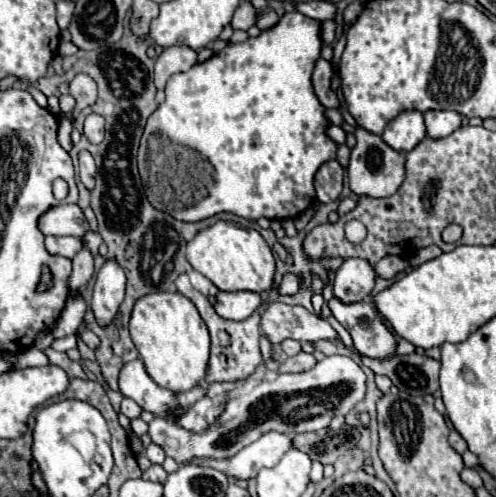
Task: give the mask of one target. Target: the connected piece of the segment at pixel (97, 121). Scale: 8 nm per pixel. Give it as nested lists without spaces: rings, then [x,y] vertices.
[[[90,114],[84,120],[84,136],[92,144],[100,144],[104,140],[104,118],[100,114]]]

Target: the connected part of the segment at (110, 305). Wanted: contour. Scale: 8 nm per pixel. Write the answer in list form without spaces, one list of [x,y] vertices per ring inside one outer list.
[[[106,260],[106,264],[100,268],[96,276],[94,298],[90,302],[98,326],[106,328],[114,322],[116,312],[124,300],[124,288],[126,288],[126,278],[122,268],[116,264],[116,260]]]

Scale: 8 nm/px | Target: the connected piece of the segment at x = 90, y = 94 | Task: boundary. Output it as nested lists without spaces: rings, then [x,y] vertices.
[[[76,74],[70,80],[70,94],[76,98],[76,108],[92,106],[96,102],[96,82],[86,74]]]

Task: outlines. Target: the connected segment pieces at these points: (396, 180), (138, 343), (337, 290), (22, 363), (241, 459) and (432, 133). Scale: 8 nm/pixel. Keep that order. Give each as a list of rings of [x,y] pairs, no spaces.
[[[356,128],[356,146],[352,148],[350,164],[348,164],[348,180],[350,190],[356,196],[370,196],[370,198],[388,198],[392,196],[404,180],[404,154],[392,150],[380,136],[364,132]]]
[[[158,292],[140,298],[132,310],[130,334],[148,376],[158,386],[182,394],[204,382],[210,360],[210,336],[196,306],[186,296]]]
[[[344,260],[332,282],[334,296],[344,304],[362,302],[372,292],[374,278],[374,268],[366,260]]]
[[[28,348],[26,352],[22,352],[14,364],[14,368],[28,368],[28,366],[46,366],[48,358],[36,350],[36,348]]]
[[[268,432],[260,436],[260,440],[252,442],[248,448],[242,448],[236,456],[228,460],[192,460],[192,462],[202,466],[214,466],[216,470],[224,472],[228,478],[250,480],[262,468],[278,464],[280,456],[288,450],[290,450],[290,436],[280,432]]]
[[[444,110],[444,112],[426,112],[424,120],[426,120],[428,138],[434,138],[434,140],[450,136],[462,124],[462,116],[458,112],[450,112],[450,110]]]

